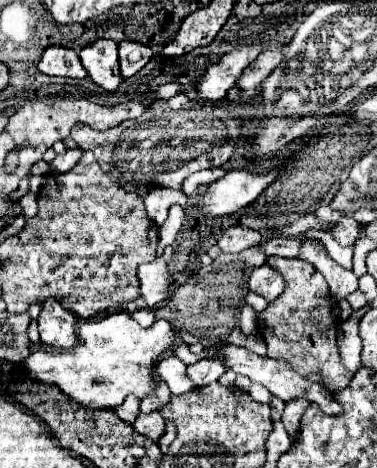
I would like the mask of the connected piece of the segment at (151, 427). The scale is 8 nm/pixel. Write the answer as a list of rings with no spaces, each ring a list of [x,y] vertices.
[[[153,412],[153,414],[139,414],[139,418],[135,420],[135,430],[139,434],[147,436],[149,440],[153,440],[155,444],[159,444],[167,426],[165,426],[163,416],[159,412]]]

